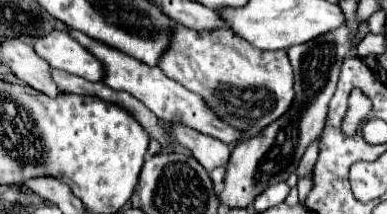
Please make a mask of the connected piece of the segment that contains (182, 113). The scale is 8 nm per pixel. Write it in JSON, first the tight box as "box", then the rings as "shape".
{"box":[70,30,242,148],"shape":[[[70,30],[70,36],[76,38],[82,46],[86,46],[102,62],[102,66],[106,70],[104,84],[108,84],[112,90],[124,90],[124,92],[132,94],[148,110],[152,110],[160,120],[164,120],[164,122],[182,122],[184,126],[190,126],[196,132],[202,132],[202,134],[208,134],[212,138],[218,138],[218,140],[222,140],[224,144],[228,144],[232,148],[240,142],[240,138],[242,138],[240,130],[236,130],[228,122],[220,120],[214,114],[214,110],[208,108],[204,98],[200,98],[198,94],[186,90],[182,84],[166,78],[166,74],[162,74],[162,70],[158,66],[150,68],[144,62],[138,62],[136,58],[132,58],[132,56],[124,54],[124,52],[118,52],[116,48],[110,48],[110,46],[98,42],[98,40],[92,40],[92,38],[88,38],[86,34],[82,34],[78,30]]]}

